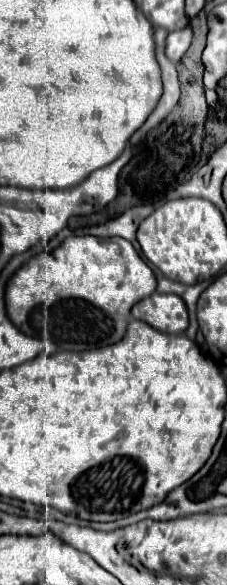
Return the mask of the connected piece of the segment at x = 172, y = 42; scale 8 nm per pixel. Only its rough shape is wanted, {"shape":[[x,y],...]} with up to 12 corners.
{"shape":[[180,29],[166,37],[166,57],[174,63],[190,47],[192,31]]}

